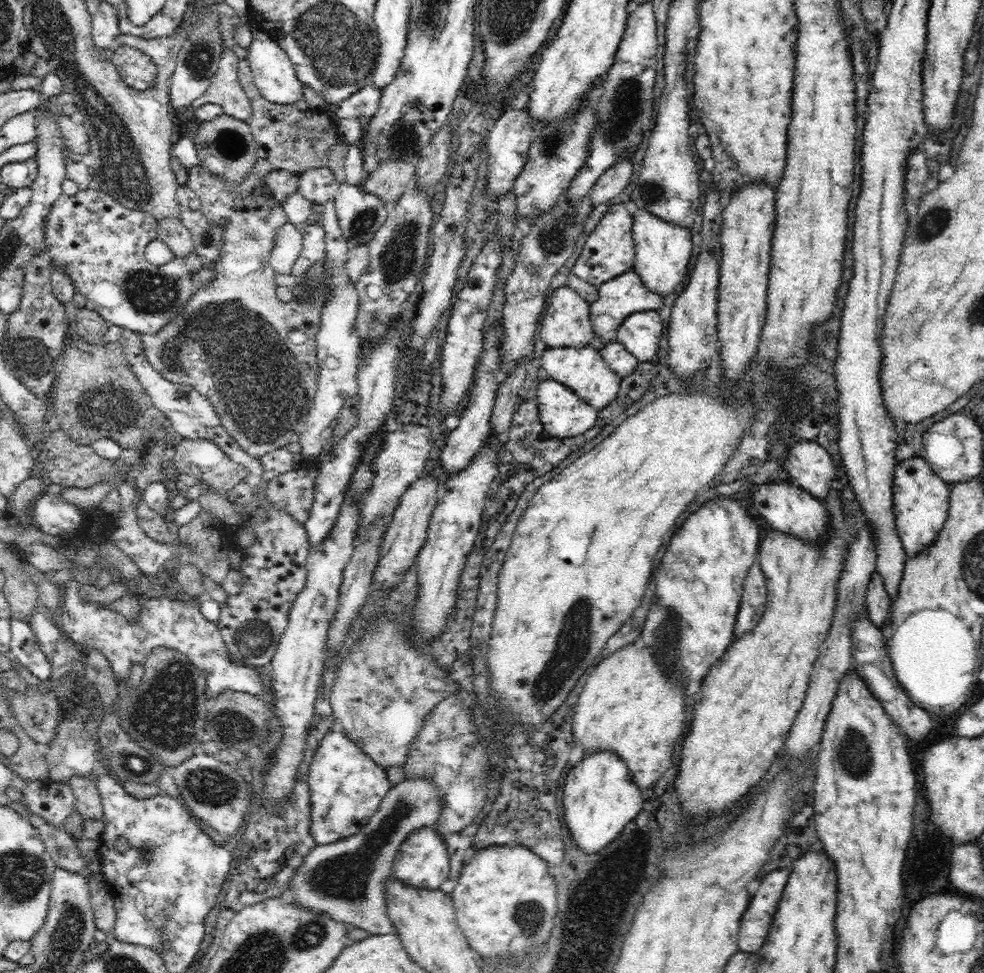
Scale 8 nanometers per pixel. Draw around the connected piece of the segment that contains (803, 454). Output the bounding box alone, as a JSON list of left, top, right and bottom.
[783,440,835,500]

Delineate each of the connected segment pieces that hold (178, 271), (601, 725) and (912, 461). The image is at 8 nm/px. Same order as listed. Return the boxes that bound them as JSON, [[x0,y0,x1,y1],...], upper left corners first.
[[42,186,205,334],[573,641,686,790],[893,456,950,558]]

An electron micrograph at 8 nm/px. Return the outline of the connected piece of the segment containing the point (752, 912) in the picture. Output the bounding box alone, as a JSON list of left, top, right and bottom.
[738,868,790,952]

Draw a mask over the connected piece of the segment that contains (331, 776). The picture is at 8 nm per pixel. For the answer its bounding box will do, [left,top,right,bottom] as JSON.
[309,731,392,845]

